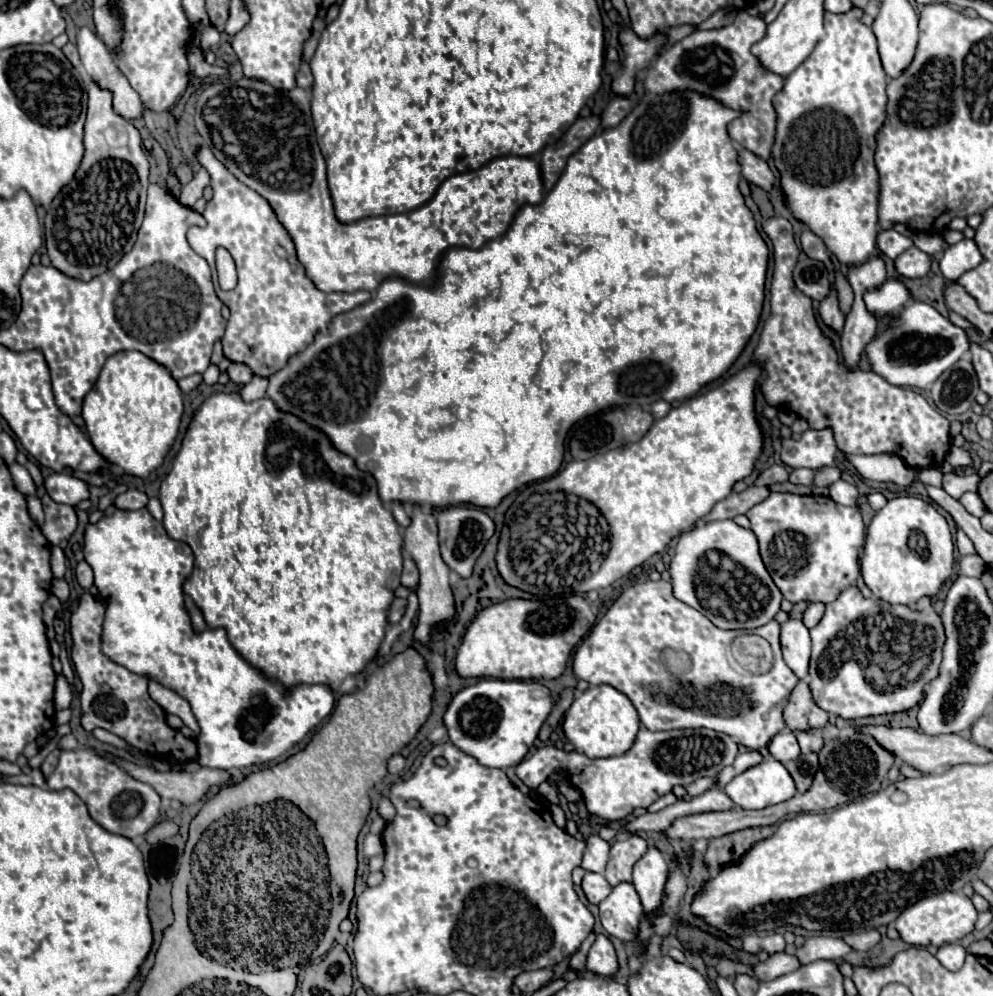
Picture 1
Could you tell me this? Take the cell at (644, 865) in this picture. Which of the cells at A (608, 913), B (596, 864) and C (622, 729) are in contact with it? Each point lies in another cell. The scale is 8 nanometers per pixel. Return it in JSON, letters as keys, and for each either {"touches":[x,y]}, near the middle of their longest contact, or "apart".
{"A":{"touches":[639,899]},"B":"apart","C":"apart"}

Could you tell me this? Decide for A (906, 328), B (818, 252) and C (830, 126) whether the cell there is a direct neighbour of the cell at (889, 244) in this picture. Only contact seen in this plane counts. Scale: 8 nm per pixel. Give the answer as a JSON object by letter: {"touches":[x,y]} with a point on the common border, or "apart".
{"A":"apart","B":"apart","C":{"touches":[876,239]}}

